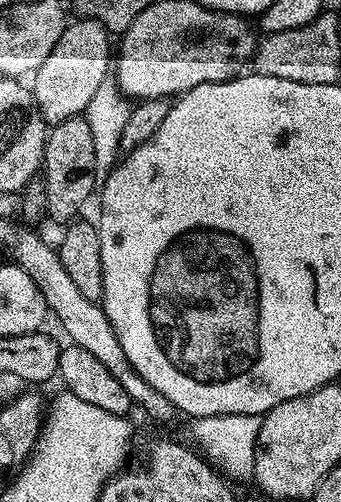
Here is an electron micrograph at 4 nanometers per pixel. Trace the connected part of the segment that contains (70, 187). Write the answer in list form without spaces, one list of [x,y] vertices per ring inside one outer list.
[[[82,116],[62,120],[49,129],[48,139],[44,141],[42,185],[47,217],[52,217],[56,222],[64,222],[63,224],[71,223],[79,215],[76,213],[87,204],[88,197],[97,193],[93,134]]]

